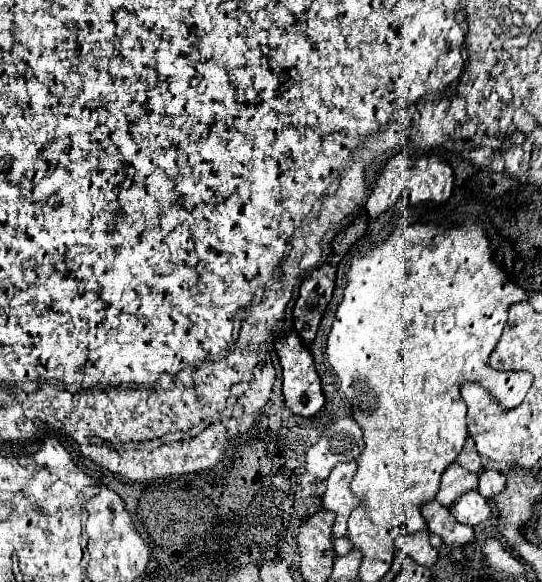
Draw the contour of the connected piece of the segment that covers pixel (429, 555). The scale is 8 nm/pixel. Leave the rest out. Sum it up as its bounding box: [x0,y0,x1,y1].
[397,532,439,566]

